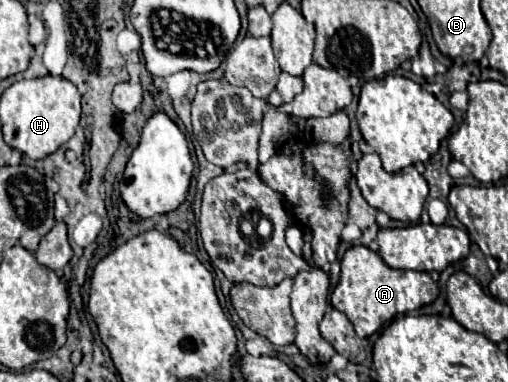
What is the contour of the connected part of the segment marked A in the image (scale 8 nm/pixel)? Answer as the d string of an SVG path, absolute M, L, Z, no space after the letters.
M353 246L341 260L341 280L331 294L331 304L351 320L359 338L369 338L395 316L427 306L438 296L439 287L427 272L389 268L377 252Z

